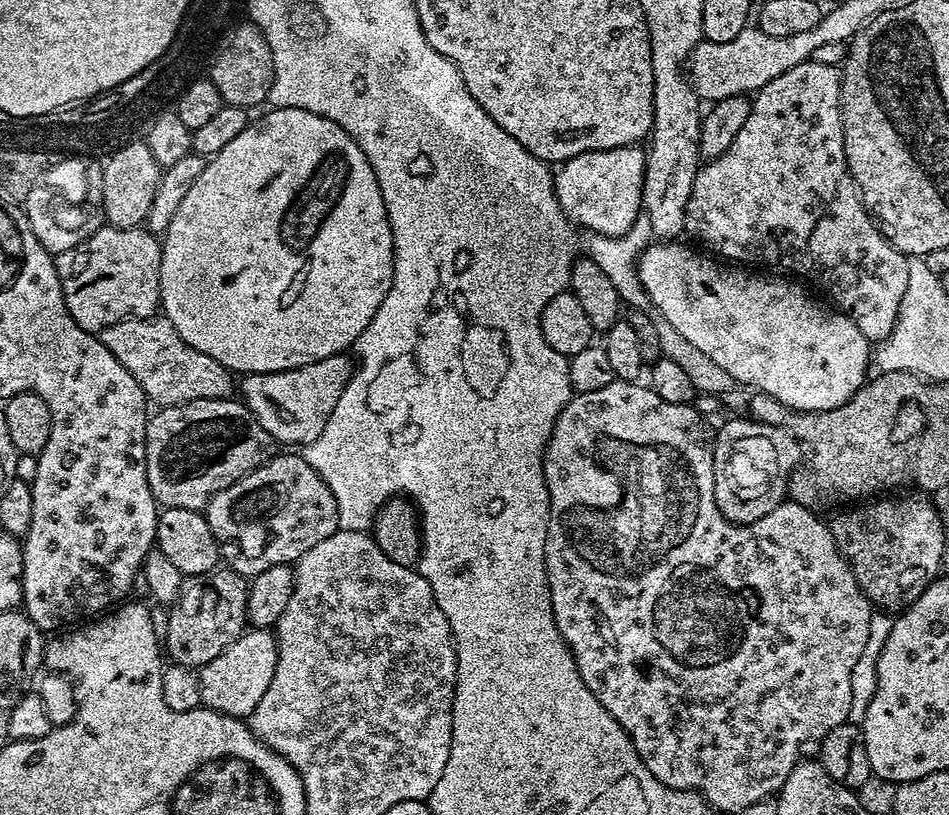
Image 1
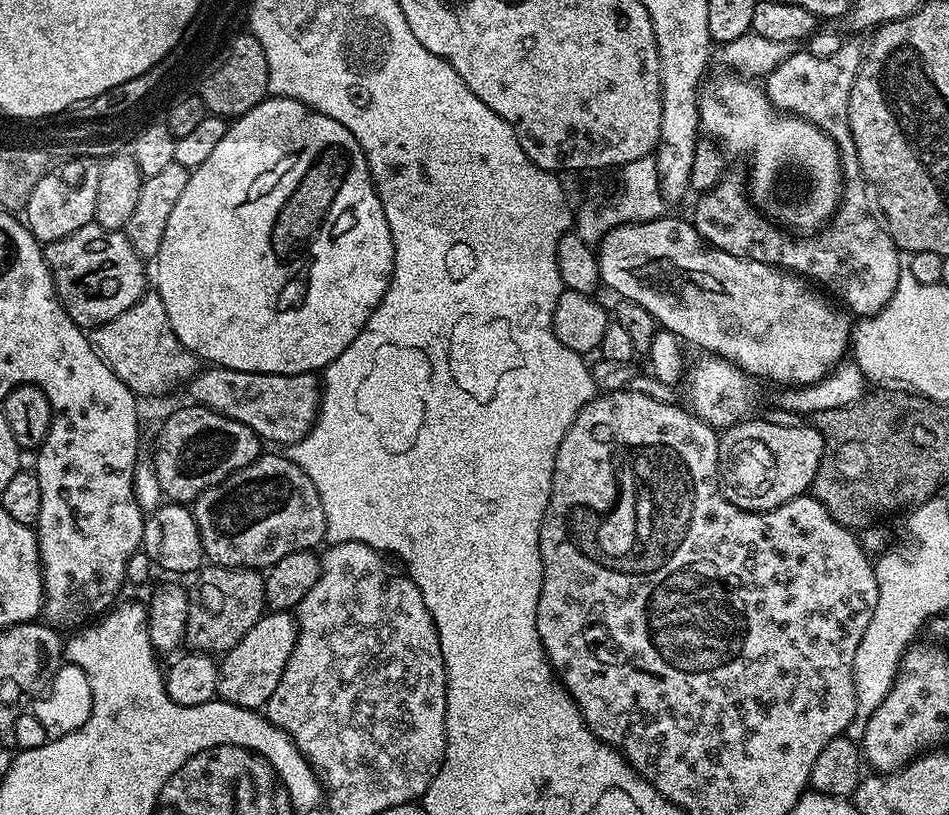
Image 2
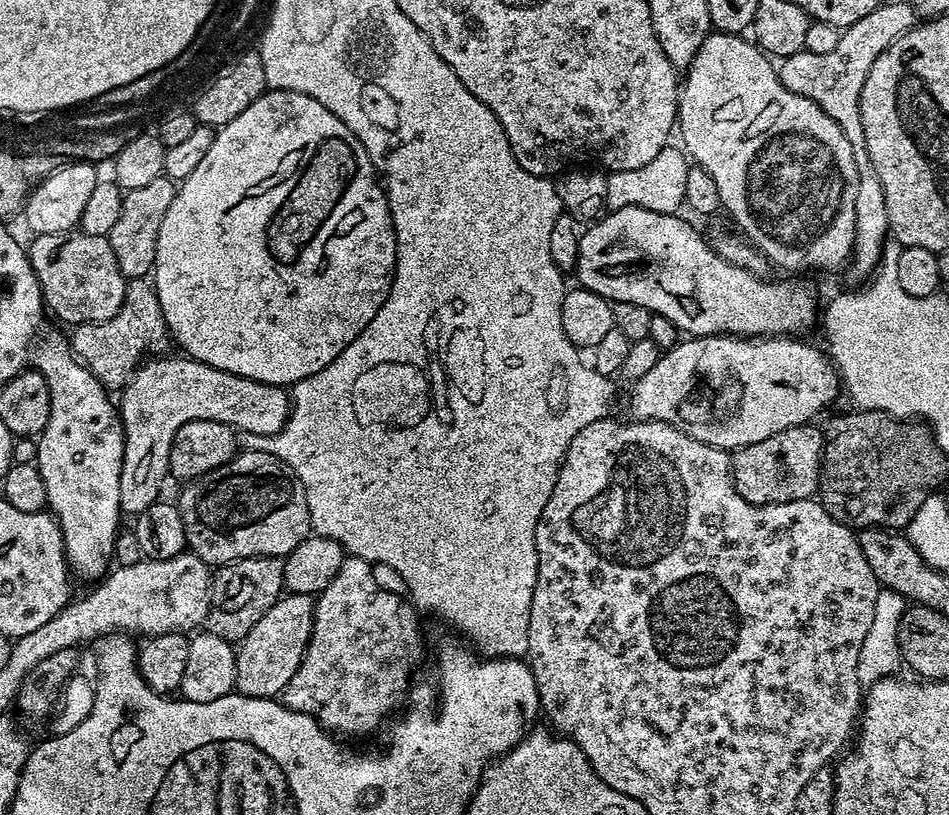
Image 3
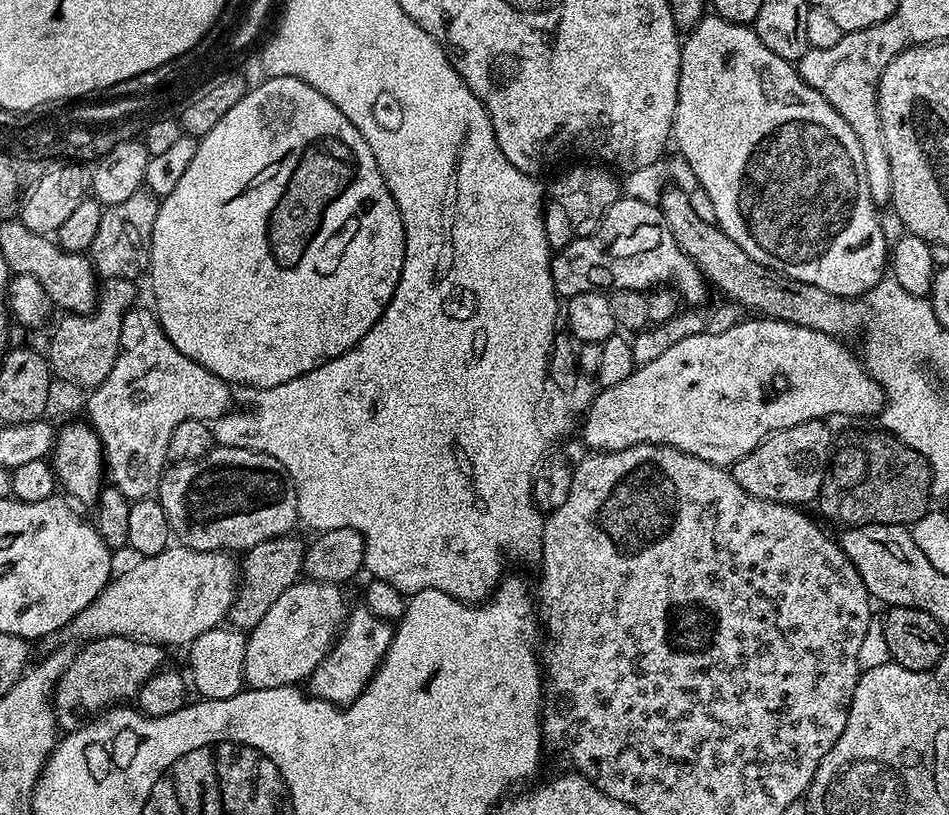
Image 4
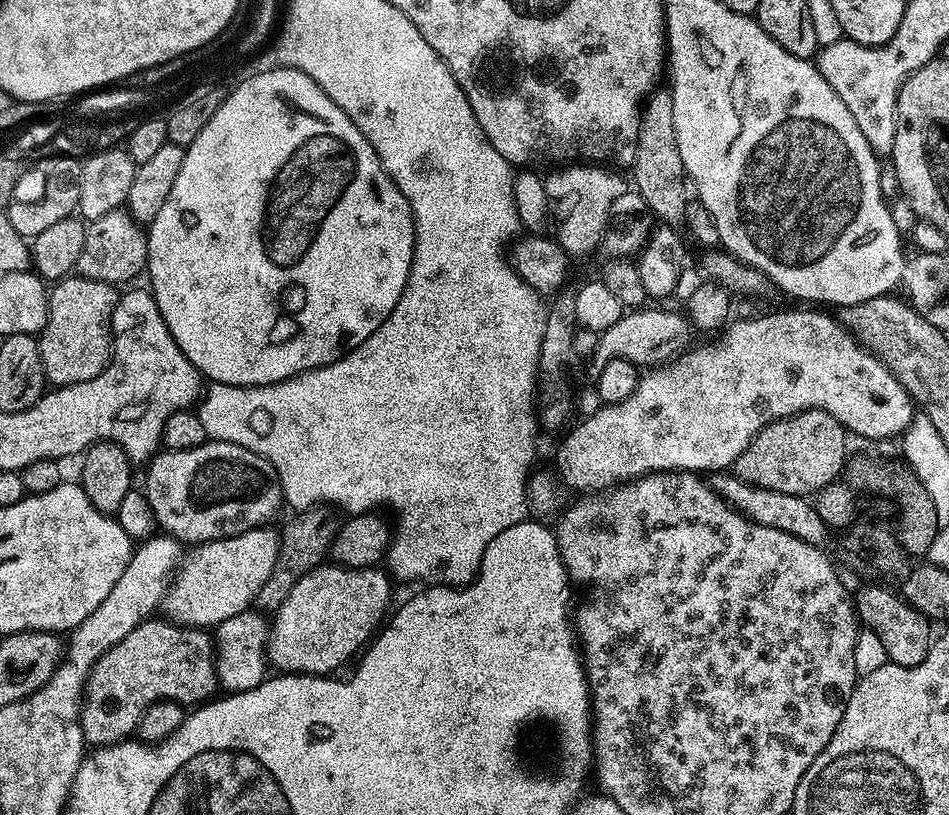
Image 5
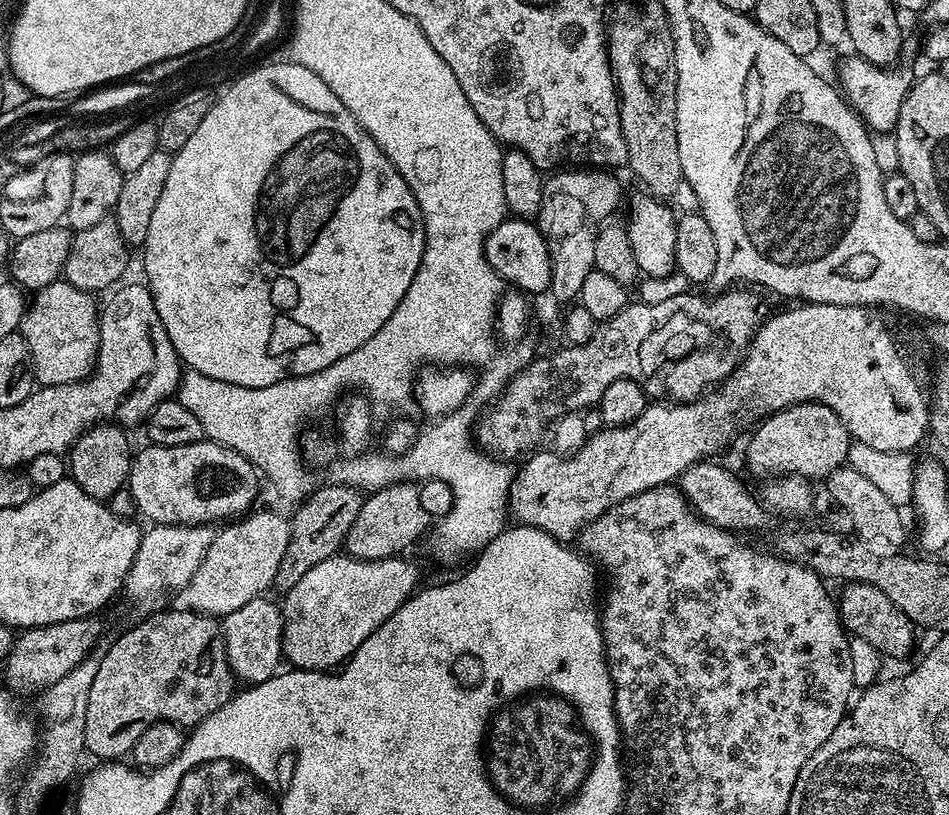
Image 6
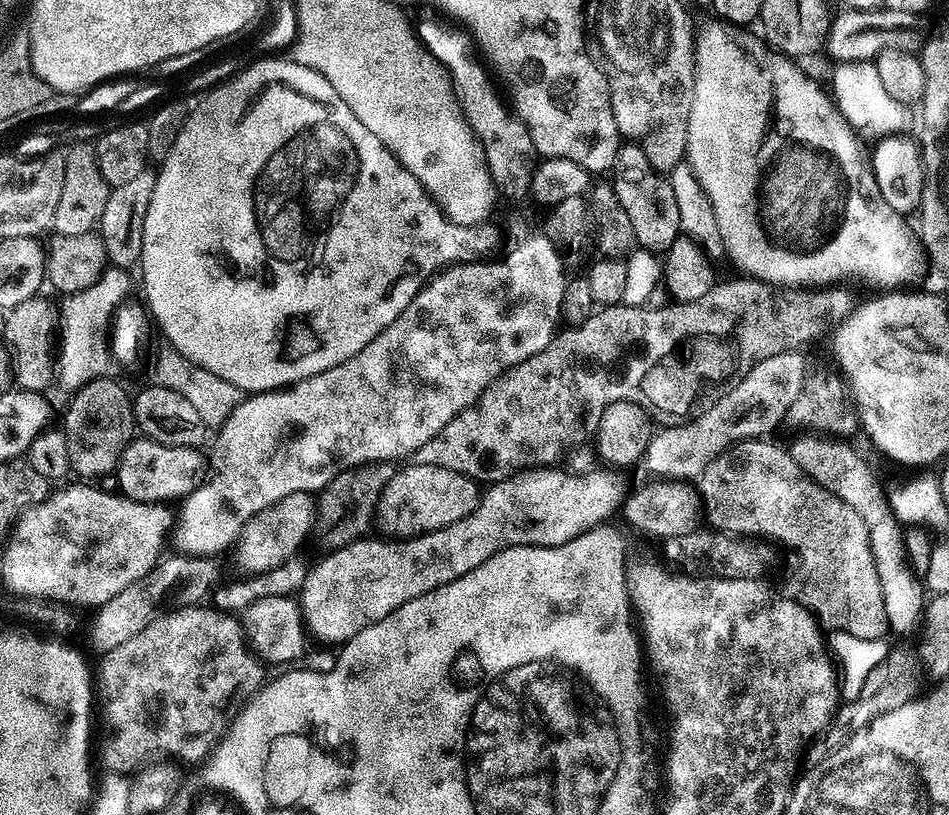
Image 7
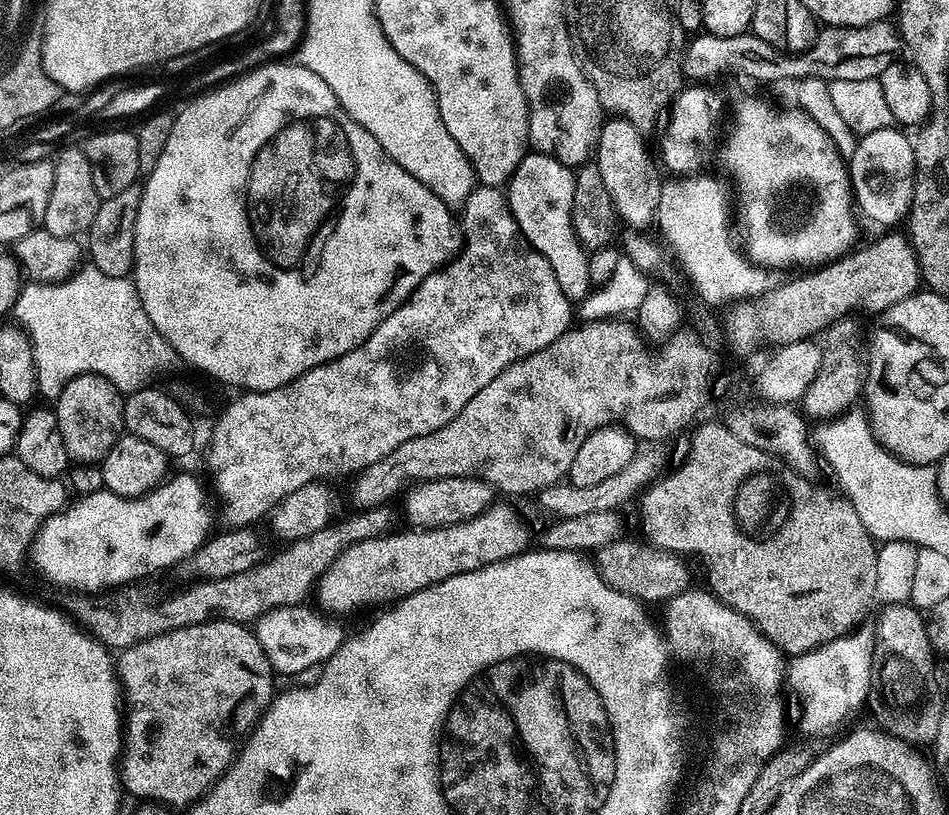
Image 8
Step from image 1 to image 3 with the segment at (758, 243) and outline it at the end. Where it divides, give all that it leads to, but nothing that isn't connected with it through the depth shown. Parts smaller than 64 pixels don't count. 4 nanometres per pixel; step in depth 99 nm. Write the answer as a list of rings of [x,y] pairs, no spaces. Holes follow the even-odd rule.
[[[882,2],[877,8],[870,10],[866,18],[843,29],[838,46],[830,50],[830,54],[810,54],[802,51],[793,56],[783,57],[778,64],[782,86],[786,86],[786,90],[794,90],[794,94],[802,94],[802,98],[810,98],[810,102],[814,102],[822,111],[830,114],[830,118],[838,122],[842,134],[846,134],[850,150],[854,150],[854,162],[858,166],[858,202],[854,202],[856,237],[852,243],[850,263],[846,268],[846,273],[848,272],[852,280],[867,281],[875,273],[880,266],[880,259],[884,256],[886,241],[890,236],[886,194],[882,194],[882,182],[878,182],[874,174],[874,166],[866,150],[866,138],[862,134],[860,113],[862,86],[866,86],[866,74],[870,74],[870,66],[874,66],[878,54],[886,51],[893,40],[916,27],[917,23],[918,13],[911,3]]]

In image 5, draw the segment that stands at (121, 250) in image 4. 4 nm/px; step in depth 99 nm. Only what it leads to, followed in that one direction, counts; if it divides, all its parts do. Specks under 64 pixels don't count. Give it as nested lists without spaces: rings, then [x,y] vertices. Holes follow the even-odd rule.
[[[117,210],[87,225],[86,242],[75,271],[81,276],[117,286],[127,285],[148,266],[148,233],[127,210]]]

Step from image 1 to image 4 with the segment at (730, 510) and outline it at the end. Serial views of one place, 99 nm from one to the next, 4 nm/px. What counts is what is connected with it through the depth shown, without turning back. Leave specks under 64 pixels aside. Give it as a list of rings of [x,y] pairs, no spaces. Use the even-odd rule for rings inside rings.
[[[824,420],[802,422],[798,426],[771,432],[750,454],[731,465],[732,477],[748,496],[769,500],[775,504],[808,506],[817,499],[824,485],[824,475],[834,451],[832,432]]]

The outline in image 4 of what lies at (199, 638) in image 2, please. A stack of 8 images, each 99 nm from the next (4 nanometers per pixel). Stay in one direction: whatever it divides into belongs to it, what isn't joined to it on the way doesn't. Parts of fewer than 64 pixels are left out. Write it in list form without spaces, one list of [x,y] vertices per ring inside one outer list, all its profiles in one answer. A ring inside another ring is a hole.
[[[296,534],[270,538],[266,542],[258,542],[258,546],[248,549],[242,560],[242,576],[248,579],[248,585],[241,587],[236,594],[226,617],[227,623],[236,630],[250,630],[262,622],[262,614],[274,606],[278,599],[290,586],[301,579],[304,570],[305,541],[300,541]]]

